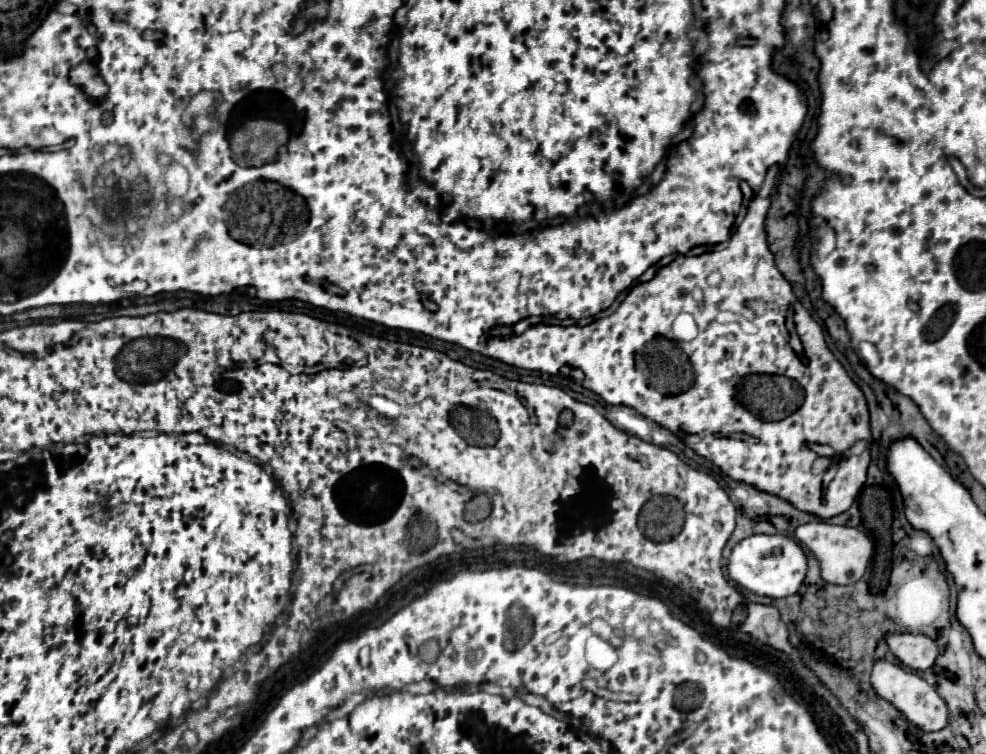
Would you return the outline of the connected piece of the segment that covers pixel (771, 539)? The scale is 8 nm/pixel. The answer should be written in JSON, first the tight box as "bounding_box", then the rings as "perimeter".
{"bounding_box":[728,535,806,597],"perimeter":[[[752,535],[742,539],[728,557],[728,577],[760,597],[788,597],[798,591],[806,575],[806,555],[800,545],[784,535]]]}

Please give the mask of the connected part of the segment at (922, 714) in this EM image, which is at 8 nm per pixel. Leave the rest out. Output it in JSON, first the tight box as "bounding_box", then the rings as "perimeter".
{"bounding_box":[870,661,948,733],"perimeter":[[[876,661],[874,667],[872,667],[872,675],[870,675],[870,683],[874,687],[874,691],[890,701],[912,725],[920,727],[922,731],[930,733],[930,731],[940,731],[946,727],[948,723],[948,707],[944,703],[944,699],[934,691],[932,685],[928,685],[924,679],[920,679],[916,673],[900,667],[900,665],[894,665],[890,661]]]}

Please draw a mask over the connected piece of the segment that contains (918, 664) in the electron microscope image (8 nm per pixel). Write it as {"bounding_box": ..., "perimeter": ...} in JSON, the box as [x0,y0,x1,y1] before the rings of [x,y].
{"bounding_box":[888,635,938,671],"perimeter":[[[902,635],[902,637],[890,637],[888,649],[900,659],[902,665],[906,665],[912,671],[924,671],[932,667],[938,647],[930,637],[924,635]]]}

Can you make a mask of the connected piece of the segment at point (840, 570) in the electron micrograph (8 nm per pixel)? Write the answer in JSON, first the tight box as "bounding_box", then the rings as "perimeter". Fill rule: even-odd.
{"bounding_box":[794,521,874,585],"perimeter":[[[816,521],[816,523],[806,523],[806,525],[796,527],[794,535],[818,559],[820,575],[826,583],[834,583],[834,585],[856,583],[864,575],[864,571],[872,559],[872,549],[874,549],[872,541],[854,527],[842,527],[842,525],[830,525],[824,521]]]}

